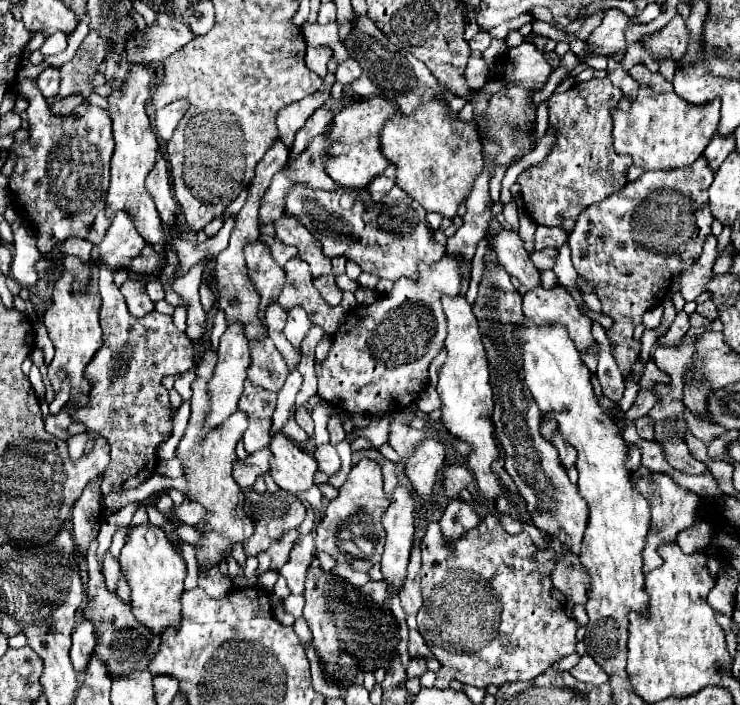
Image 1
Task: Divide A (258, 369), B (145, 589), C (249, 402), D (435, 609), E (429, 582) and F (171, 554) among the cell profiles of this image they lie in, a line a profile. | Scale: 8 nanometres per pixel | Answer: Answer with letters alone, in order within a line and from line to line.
A
B F
C
D E

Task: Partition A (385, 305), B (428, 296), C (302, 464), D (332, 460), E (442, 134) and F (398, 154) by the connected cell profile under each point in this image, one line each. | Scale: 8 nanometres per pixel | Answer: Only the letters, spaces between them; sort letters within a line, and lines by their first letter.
A B
C
D
E F

